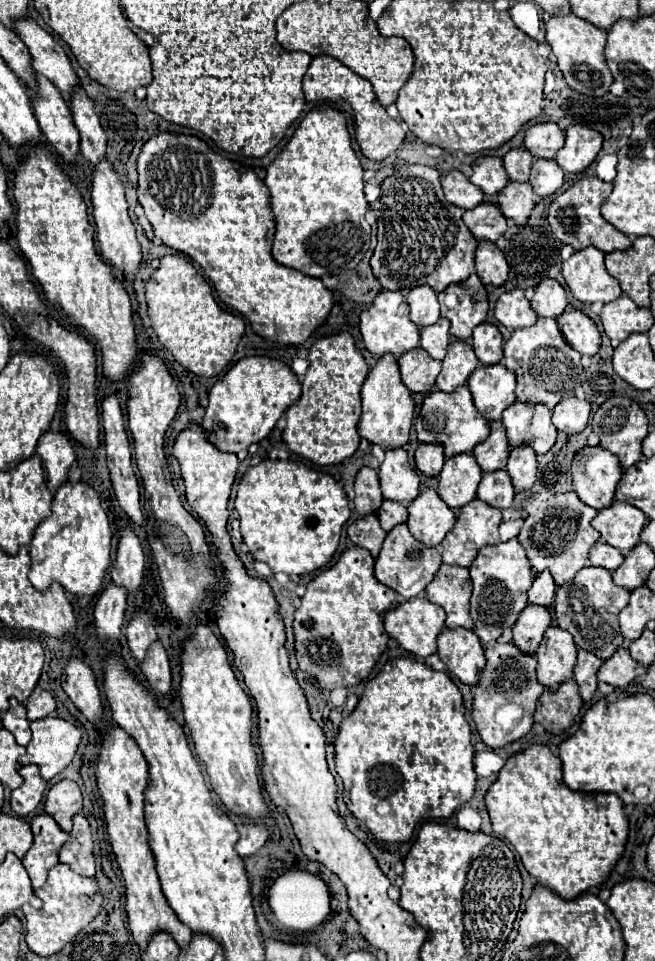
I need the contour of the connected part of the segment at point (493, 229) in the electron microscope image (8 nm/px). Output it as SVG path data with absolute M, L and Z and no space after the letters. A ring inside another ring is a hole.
M482 202L472 210L466 210L464 224L470 228L474 238L496 242L506 230L506 218L502 216L500 208L490 202Z

